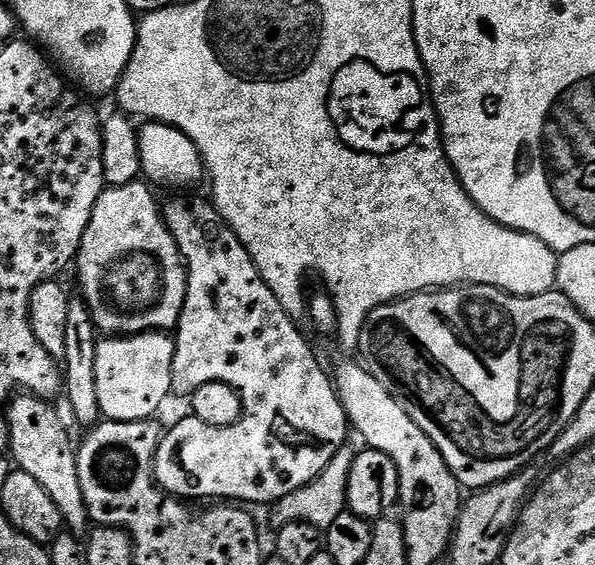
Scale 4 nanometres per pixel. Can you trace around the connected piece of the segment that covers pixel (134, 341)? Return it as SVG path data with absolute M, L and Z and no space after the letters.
M167 332L134 333L131 337L101 340L96 346L94 375L98 383L98 407L110 421L146 421L155 418L172 389L172 364L176 342Z

